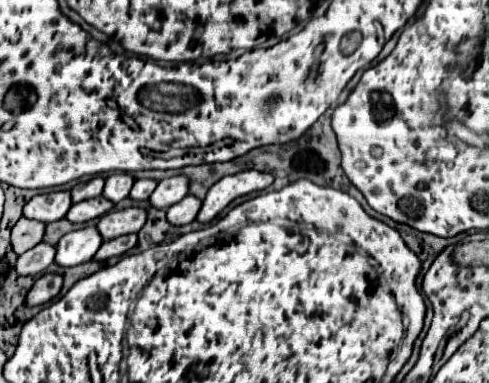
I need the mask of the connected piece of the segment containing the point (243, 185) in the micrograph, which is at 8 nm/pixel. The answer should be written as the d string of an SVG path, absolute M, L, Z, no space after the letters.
M253 169L223 177L221 181L217 181L209 189L209 193L201 205L201 211L197 215L197 221L211 223L231 201L235 201L237 197L245 197L249 193L257 193L257 191L267 189L273 183L273 179L275 177L271 173L253 171Z

